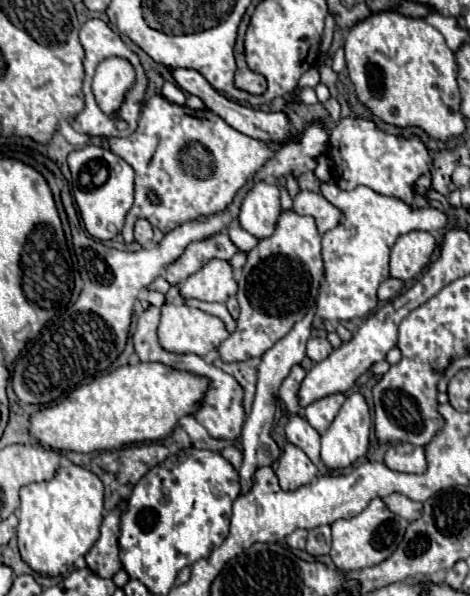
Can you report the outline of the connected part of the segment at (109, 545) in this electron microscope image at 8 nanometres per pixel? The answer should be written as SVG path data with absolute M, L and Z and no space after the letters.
M124 504L108 512L102 522L102 534L92 550L86 554L86 566L102 578L112 578L122 566L118 560L118 524Z

